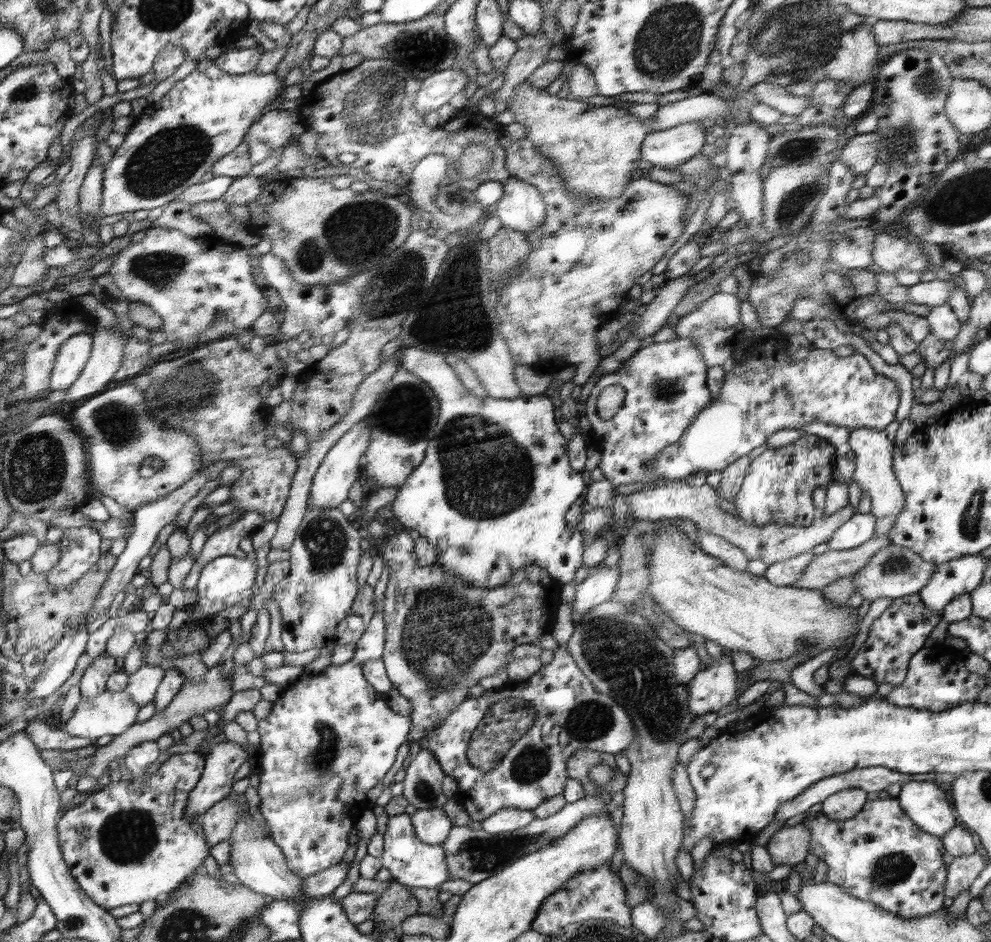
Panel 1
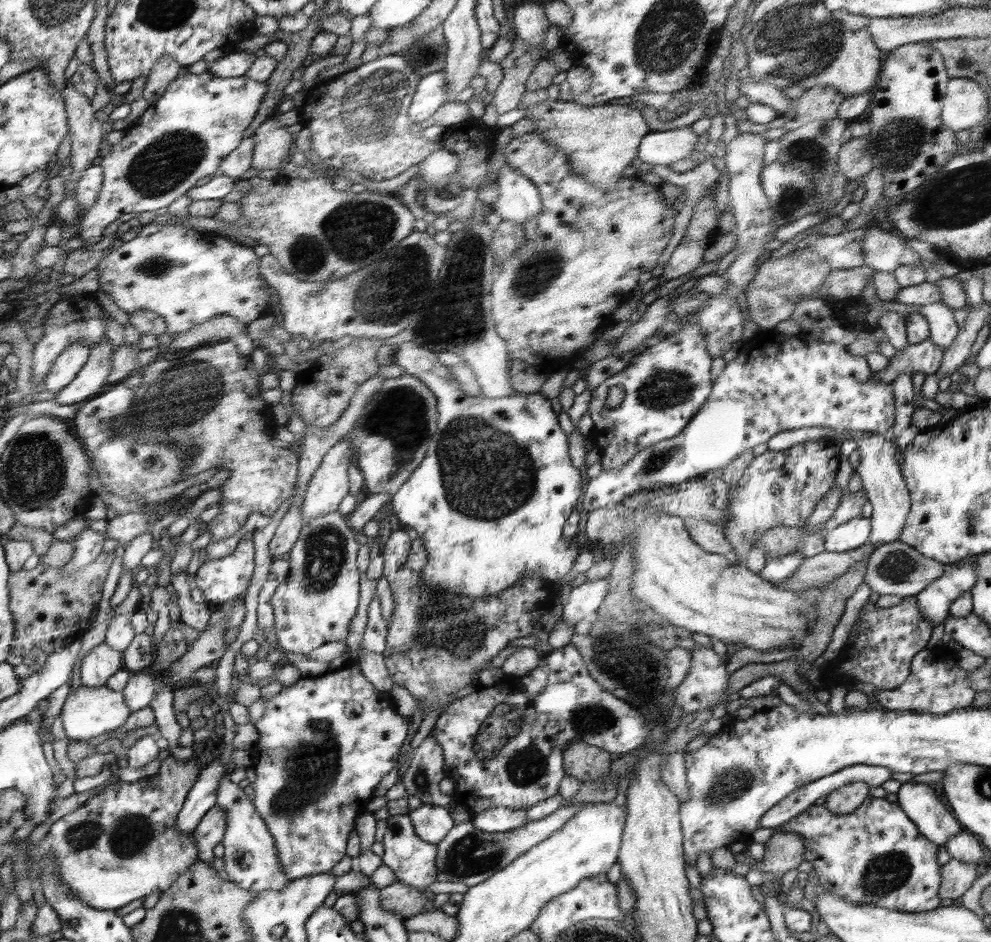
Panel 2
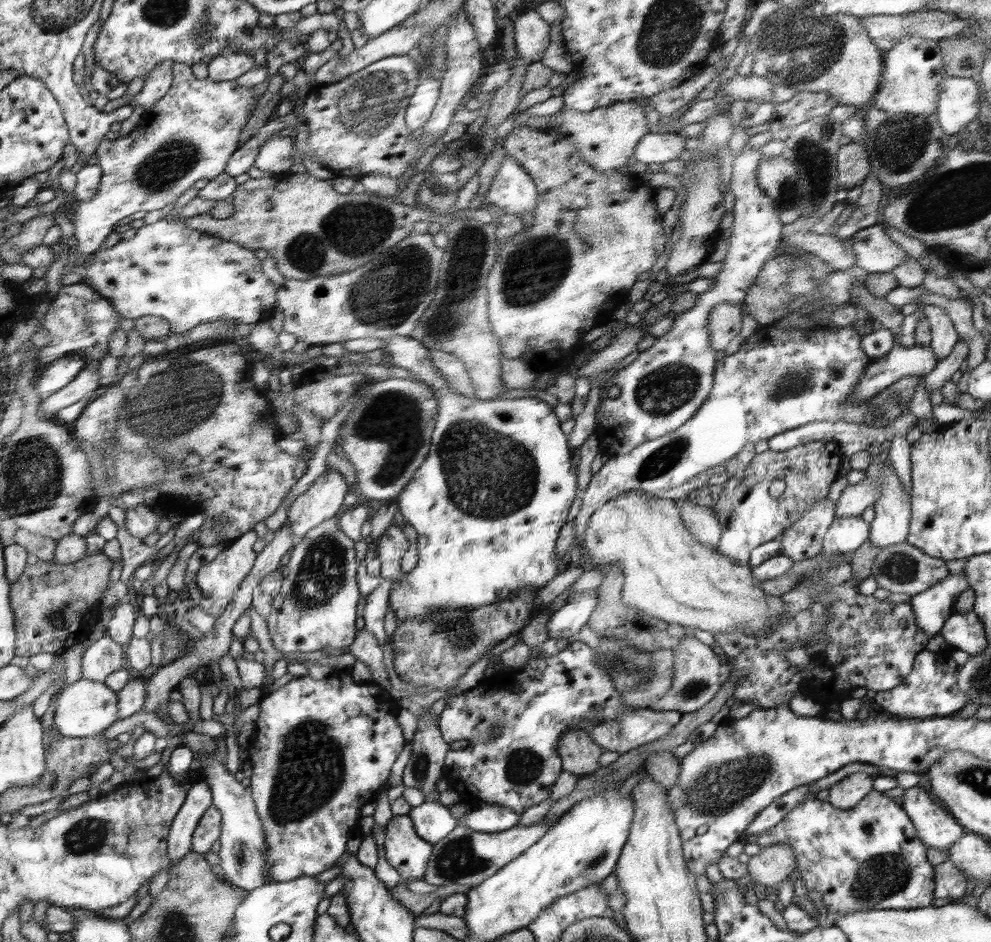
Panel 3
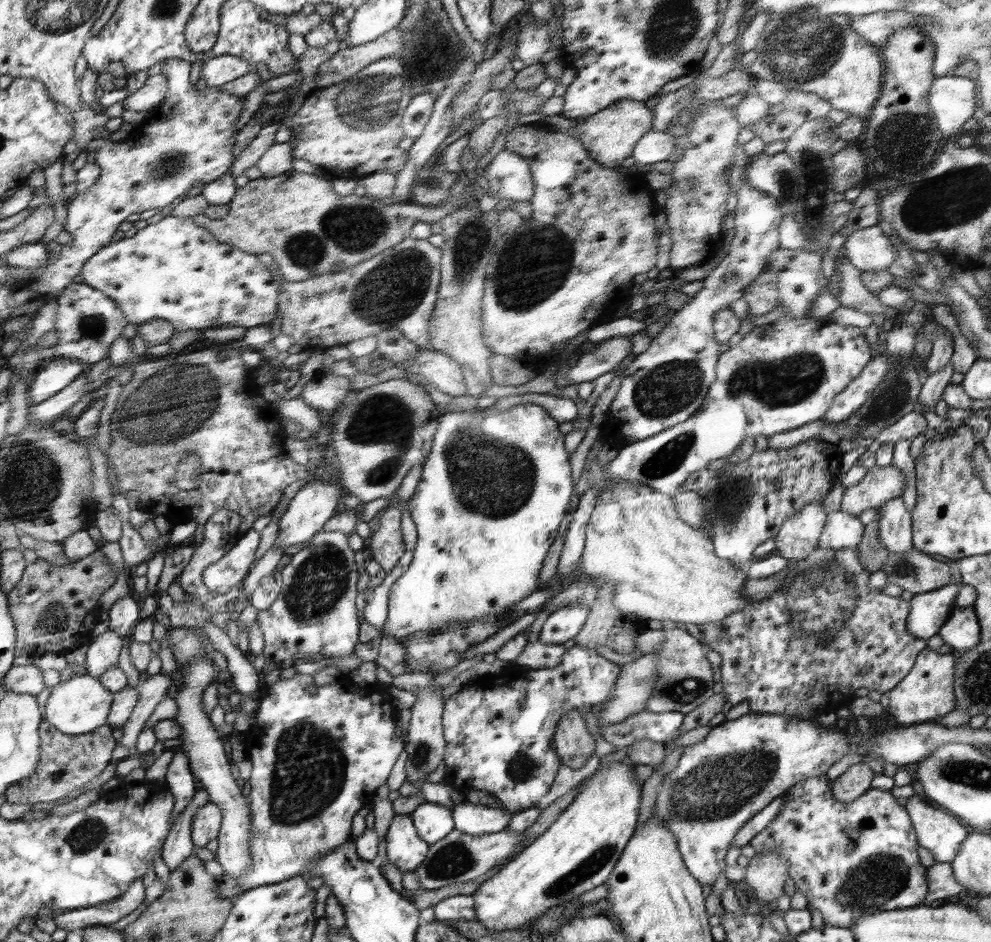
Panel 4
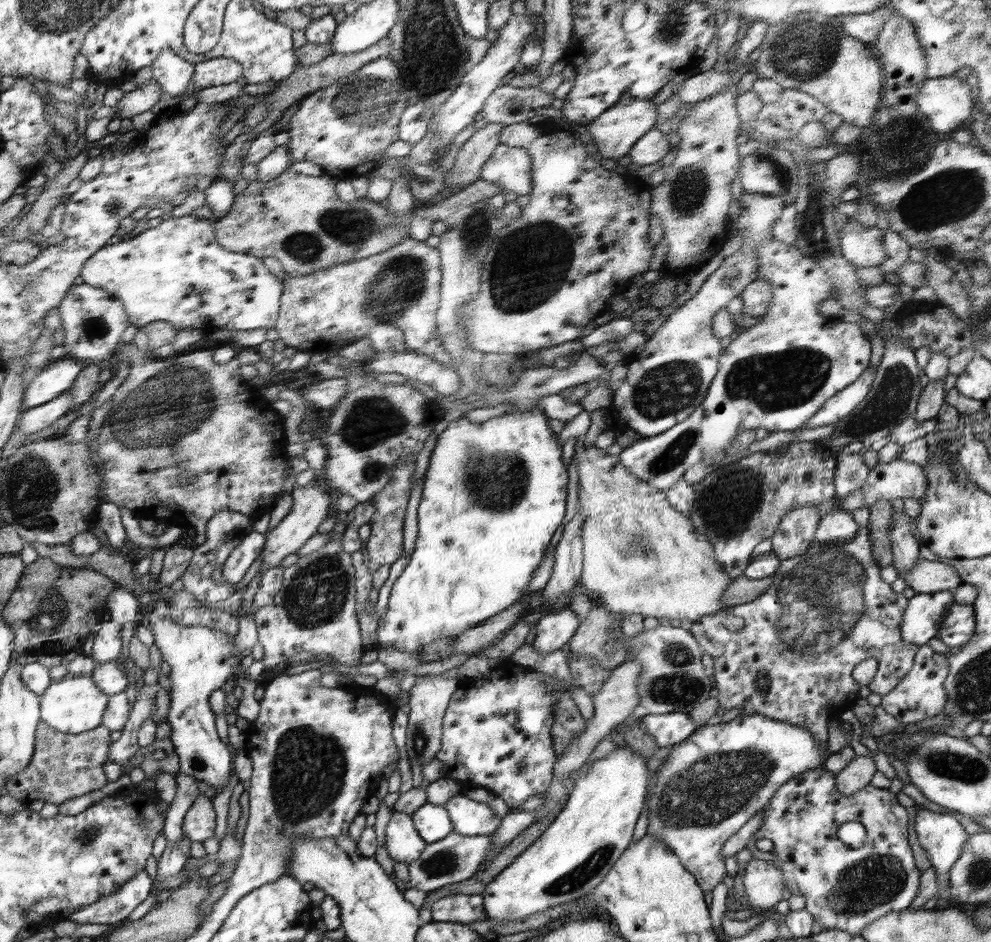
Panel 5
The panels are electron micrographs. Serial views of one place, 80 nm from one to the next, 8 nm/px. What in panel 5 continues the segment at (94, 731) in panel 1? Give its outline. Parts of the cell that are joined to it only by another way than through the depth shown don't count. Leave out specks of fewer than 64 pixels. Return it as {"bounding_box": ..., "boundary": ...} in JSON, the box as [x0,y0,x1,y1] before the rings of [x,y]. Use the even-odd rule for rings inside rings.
{"bounding_box":[40,675,110,734],"boundary":[[[76,675],[66,676],[58,682],[50,683],[44,689],[40,702],[43,706],[43,719],[48,726],[58,732],[80,734],[103,724],[110,696],[96,684],[92,677]]]}

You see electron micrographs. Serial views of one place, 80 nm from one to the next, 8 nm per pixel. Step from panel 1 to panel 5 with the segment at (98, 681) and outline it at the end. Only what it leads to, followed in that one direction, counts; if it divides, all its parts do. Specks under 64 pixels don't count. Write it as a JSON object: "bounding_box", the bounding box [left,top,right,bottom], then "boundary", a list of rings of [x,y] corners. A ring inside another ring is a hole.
{"bounding_box":[91,617,122,666],"boundary":[[[107,617],[93,641],[91,657],[94,658],[97,666],[118,662],[120,650],[122,650],[121,636],[122,625],[118,625]]]}

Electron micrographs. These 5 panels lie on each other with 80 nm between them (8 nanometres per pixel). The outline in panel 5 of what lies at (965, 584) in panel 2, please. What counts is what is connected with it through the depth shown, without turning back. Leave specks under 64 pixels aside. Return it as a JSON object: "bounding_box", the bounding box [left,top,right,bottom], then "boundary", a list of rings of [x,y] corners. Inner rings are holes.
{"bounding_box":[901,590,955,646],"boundary":[[[951,590],[936,592],[936,594],[916,593],[908,599],[904,609],[901,635],[909,643],[922,646],[936,636],[949,604],[955,602]]]}

